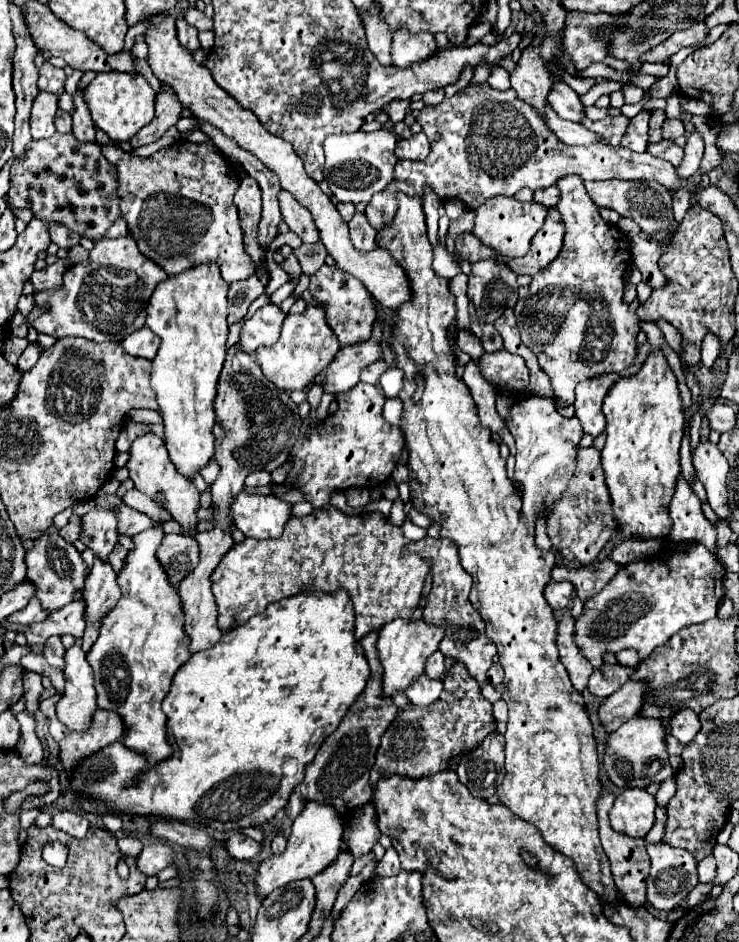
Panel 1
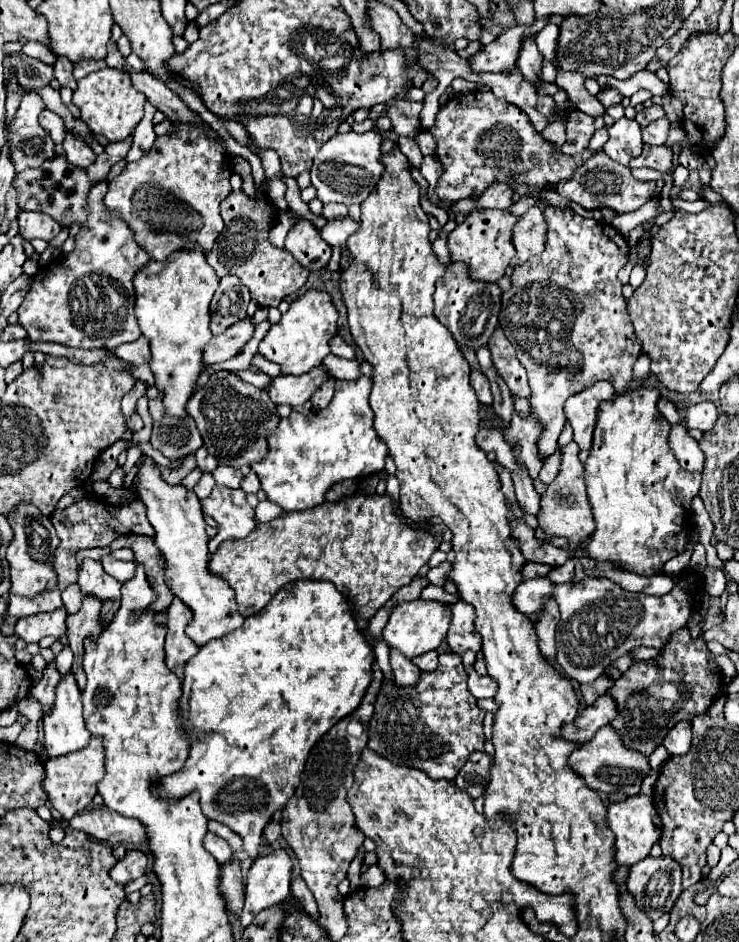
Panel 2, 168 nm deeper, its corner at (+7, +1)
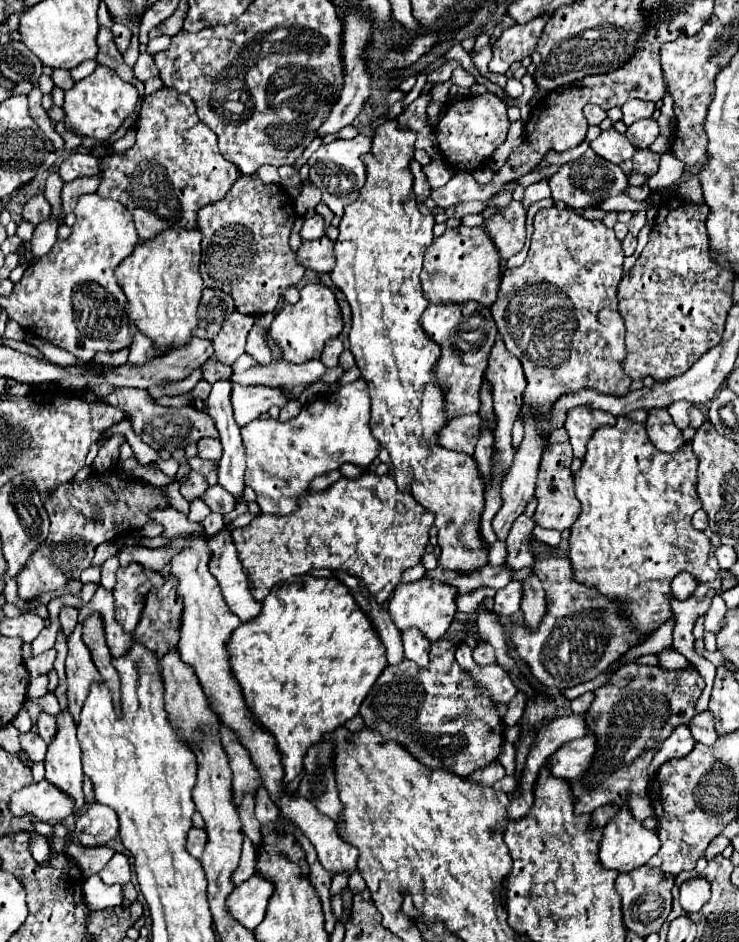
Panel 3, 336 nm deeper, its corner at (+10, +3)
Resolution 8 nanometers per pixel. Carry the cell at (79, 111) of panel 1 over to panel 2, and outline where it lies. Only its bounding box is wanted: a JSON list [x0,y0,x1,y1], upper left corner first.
[64,135,96,169]

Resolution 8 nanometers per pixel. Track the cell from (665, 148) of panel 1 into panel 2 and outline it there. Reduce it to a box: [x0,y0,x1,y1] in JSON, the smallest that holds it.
[630,145,672,173]

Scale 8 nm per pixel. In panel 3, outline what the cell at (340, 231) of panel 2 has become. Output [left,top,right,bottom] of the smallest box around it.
[301,215,325,241]

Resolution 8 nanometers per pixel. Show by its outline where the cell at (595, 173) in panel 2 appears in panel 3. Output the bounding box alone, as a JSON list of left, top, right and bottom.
[549,149,629,207]

